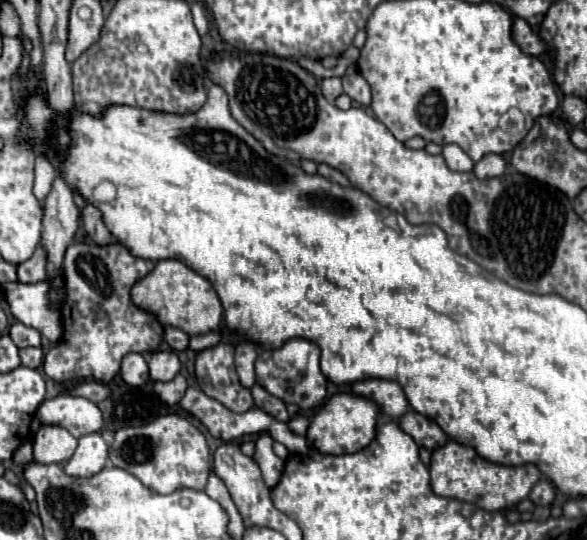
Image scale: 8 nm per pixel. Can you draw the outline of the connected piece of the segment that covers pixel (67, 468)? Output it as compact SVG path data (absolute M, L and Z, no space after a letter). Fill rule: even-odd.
M100 434L78 438L78 448L64 464L64 472L72 478L90 478L104 468L108 460L108 444Z

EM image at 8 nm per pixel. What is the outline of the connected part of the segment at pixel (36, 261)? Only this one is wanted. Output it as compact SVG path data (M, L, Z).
M38 246L34 256L20 264L18 268L18 280L22 284L36 284L46 278L46 254L42 254L42 248Z

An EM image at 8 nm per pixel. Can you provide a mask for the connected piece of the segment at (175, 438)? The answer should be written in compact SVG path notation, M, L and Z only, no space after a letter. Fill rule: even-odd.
M166 414L144 426L120 428L110 444L110 462L116 468L128 470L144 486L160 494L170 494L178 488L204 490L210 474L210 448L204 434L186 418Z

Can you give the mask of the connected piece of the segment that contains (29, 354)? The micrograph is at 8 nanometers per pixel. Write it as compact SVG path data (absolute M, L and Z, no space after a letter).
M22 348L20 350L20 358L22 358L22 366L38 368L42 364L44 352L42 352L42 348Z

